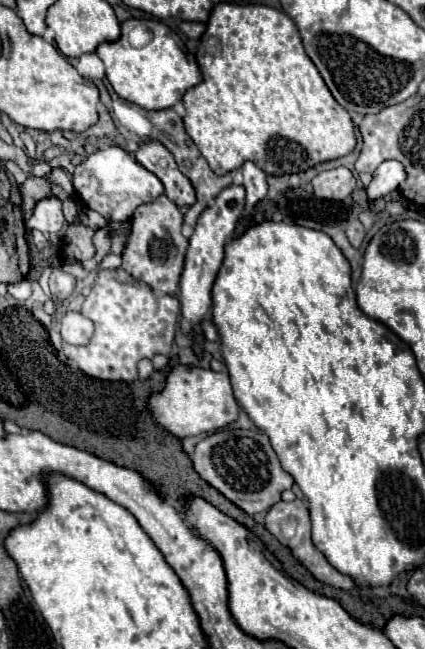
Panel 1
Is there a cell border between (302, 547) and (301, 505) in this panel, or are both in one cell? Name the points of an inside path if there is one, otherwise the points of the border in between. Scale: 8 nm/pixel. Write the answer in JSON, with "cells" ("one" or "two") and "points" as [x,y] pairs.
{"cells":"one","points":[[304,527]]}

